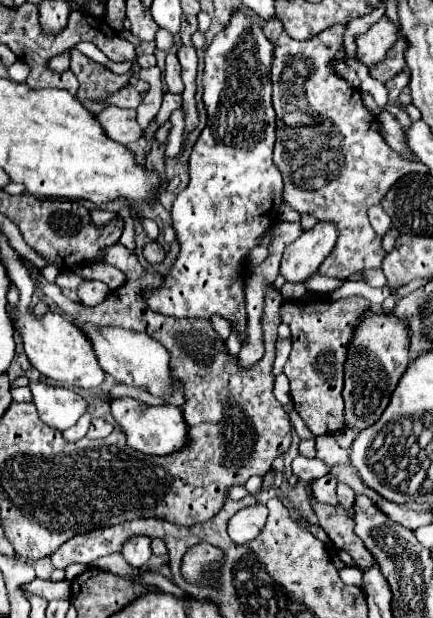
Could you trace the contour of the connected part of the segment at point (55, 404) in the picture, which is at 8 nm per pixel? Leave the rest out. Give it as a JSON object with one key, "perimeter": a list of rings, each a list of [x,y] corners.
{"perimeter":[[[29,383],[33,393],[33,403],[39,411],[39,417],[49,425],[61,431],[73,427],[77,419],[87,411],[87,401],[65,387],[53,387],[45,383]]]}

